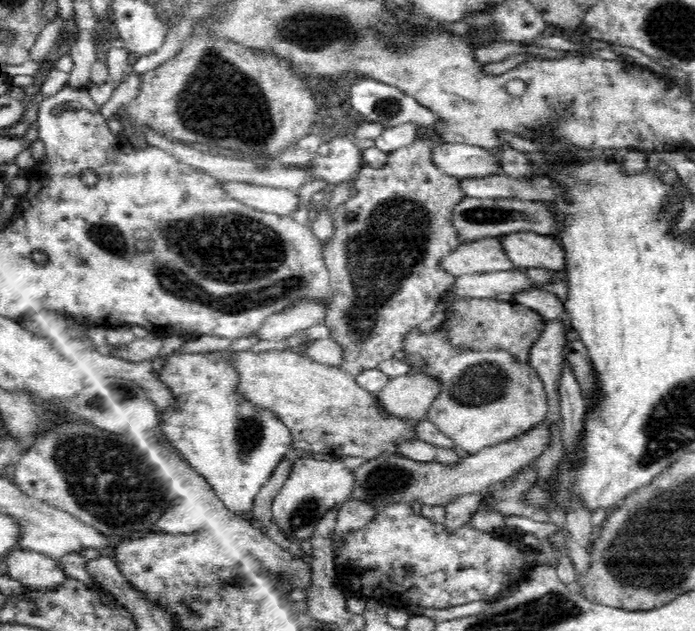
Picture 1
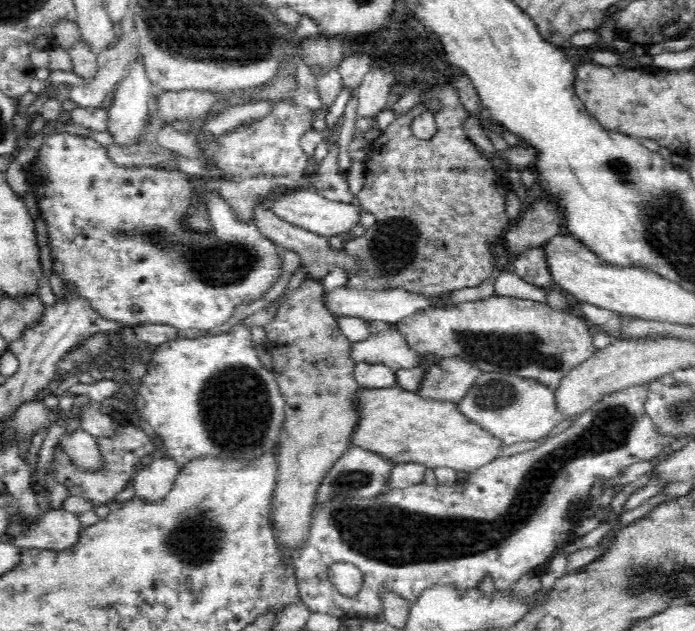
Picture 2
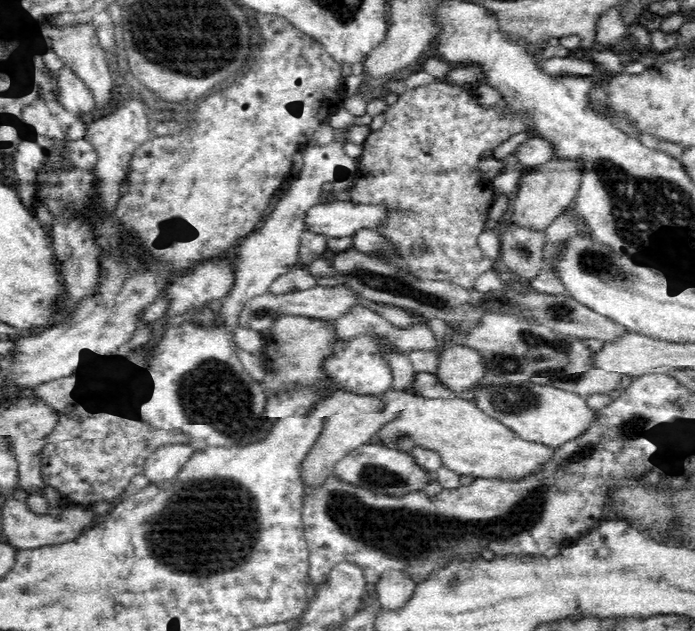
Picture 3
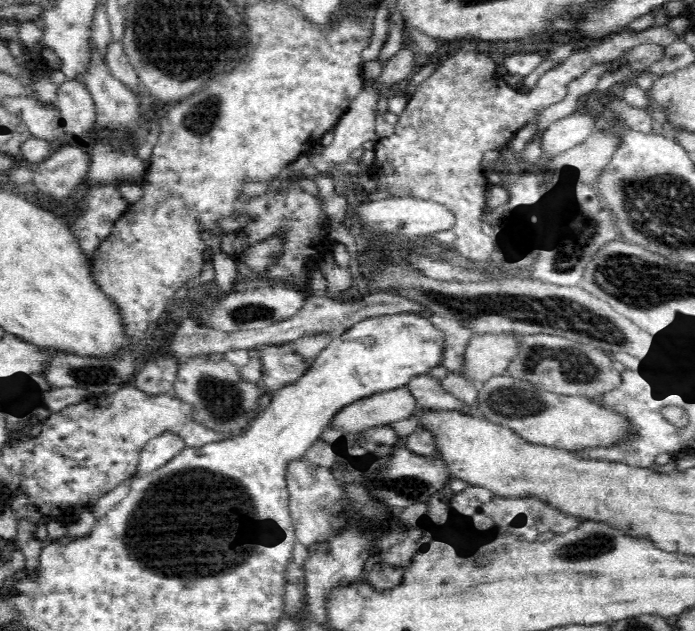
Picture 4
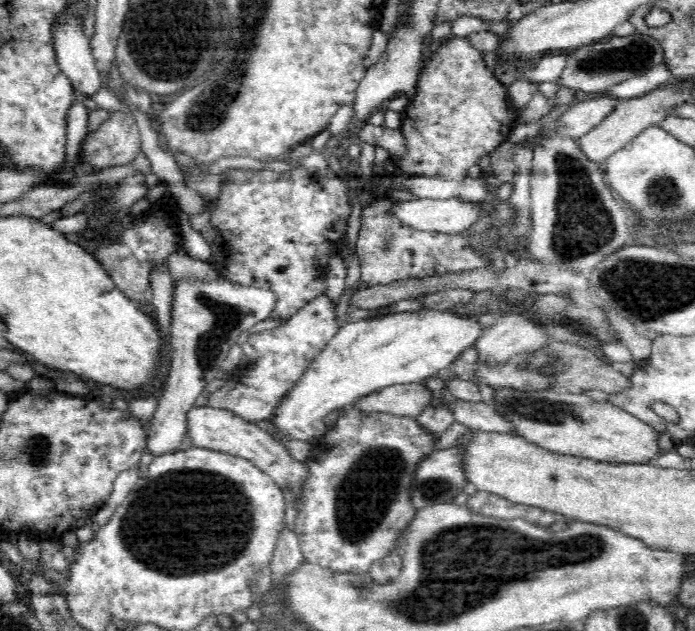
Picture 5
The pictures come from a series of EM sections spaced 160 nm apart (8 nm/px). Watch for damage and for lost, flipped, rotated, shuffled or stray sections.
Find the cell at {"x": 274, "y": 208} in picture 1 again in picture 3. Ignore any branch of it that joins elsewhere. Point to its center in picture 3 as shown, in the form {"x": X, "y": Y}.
{"x": 332, "y": 220}

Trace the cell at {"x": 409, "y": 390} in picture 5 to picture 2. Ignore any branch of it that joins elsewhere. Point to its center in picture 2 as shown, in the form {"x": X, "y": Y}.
{"x": 311, "y": 359}

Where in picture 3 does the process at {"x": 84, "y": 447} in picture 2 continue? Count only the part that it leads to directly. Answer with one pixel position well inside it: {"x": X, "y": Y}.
{"x": 13, "y": 429}

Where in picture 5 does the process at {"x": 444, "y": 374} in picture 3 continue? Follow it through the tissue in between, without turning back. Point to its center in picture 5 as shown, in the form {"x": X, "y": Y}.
{"x": 512, "y": 334}

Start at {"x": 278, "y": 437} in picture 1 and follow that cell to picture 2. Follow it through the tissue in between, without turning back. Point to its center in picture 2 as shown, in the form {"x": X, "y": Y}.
{"x": 208, "y": 395}

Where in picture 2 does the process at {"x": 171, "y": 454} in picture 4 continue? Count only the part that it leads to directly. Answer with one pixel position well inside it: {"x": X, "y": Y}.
{"x": 154, "y": 483}

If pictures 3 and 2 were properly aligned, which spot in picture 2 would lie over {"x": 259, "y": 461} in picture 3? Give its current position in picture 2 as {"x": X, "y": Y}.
{"x": 250, "y": 462}

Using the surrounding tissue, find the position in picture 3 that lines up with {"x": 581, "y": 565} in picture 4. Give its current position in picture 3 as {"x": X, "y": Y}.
{"x": 590, "y": 564}

